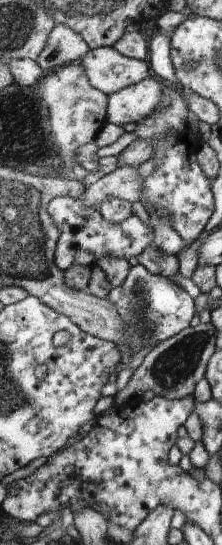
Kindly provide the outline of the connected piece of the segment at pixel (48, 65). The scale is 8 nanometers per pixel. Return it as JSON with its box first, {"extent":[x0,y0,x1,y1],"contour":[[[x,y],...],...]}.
{"extent":[38,21,91,72],"contour":[[[64,21],[55,27],[38,61],[47,72],[51,72],[59,66],[83,59],[91,49],[79,29],[71,27],[71,22]]]}

